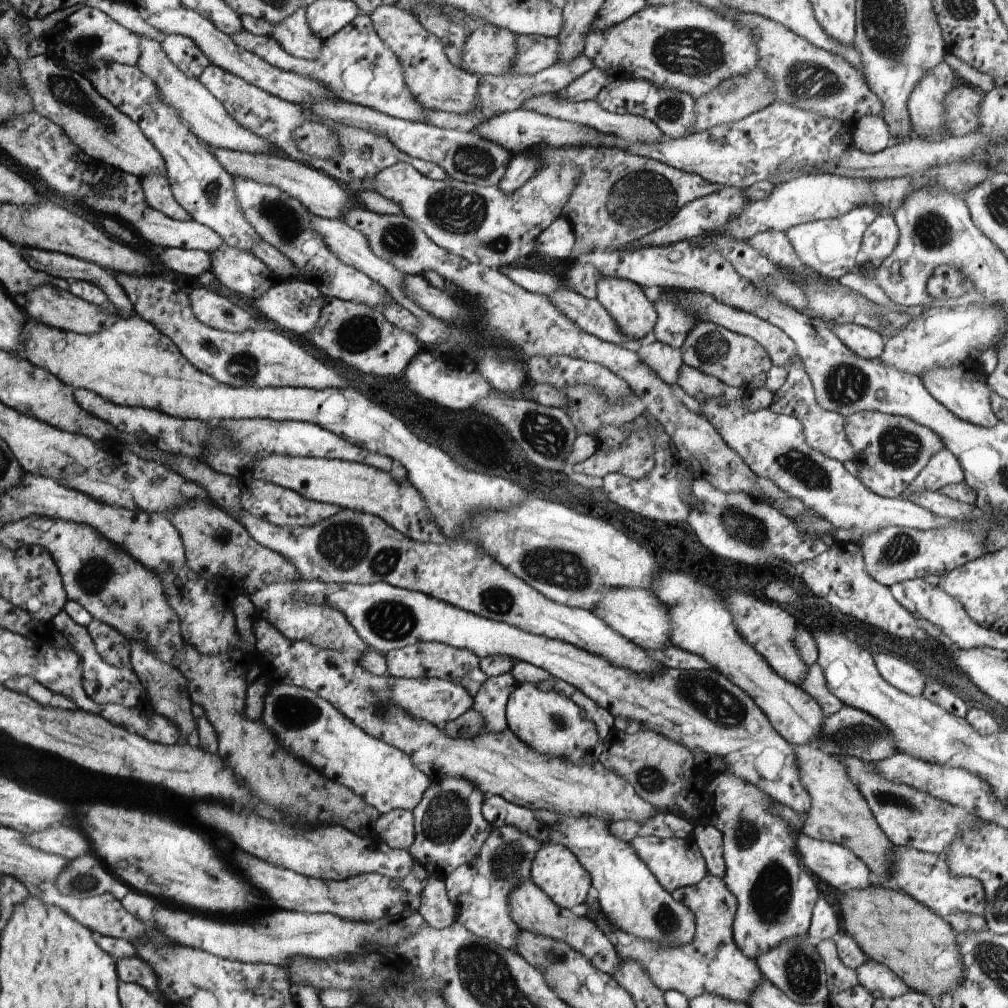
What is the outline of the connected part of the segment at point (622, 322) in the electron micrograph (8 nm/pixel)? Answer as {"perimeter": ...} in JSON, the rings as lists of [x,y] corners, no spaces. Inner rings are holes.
{"perimeter":[[[606,277],[598,282],[596,286],[597,299],[601,305],[604,305],[604,310],[615,320],[619,331],[626,338],[638,340],[644,338],[652,330],[655,330],[658,322],[658,309],[655,303],[650,302],[644,295],[644,288],[635,282],[628,279],[618,279],[617,277]]]}

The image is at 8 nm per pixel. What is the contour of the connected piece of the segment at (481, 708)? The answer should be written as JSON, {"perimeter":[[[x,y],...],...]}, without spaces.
{"perimeter":[[[511,672],[489,676],[474,697],[472,708],[484,718],[483,732],[502,732],[508,727],[507,704],[519,683]]]}

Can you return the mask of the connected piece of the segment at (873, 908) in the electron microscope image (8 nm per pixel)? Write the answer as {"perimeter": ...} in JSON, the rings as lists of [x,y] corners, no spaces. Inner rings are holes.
{"perimeter":[[[882,885],[849,889],[840,895],[837,909],[842,932],[851,936],[869,959],[895,972],[909,989],[928,994],[934,1001],[962,982],[964,967],[956,932],[945,919],[906,892]]]}

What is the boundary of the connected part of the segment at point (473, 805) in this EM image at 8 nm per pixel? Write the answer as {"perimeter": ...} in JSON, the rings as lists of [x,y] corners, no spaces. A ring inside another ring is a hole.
{"perimeter":[[[444,778],[440,782],[431,782],[427,792],[424,792],[423,800],[420,800],[419,806],[412,811],[416,840],[407,850],[427,870],[428,876],[444,881],[459,866],[475,859],[483,850],[484,843],[493,829],[482,812],[485,797],[480,788],[476,788],[476,784],[466,778]]]}

